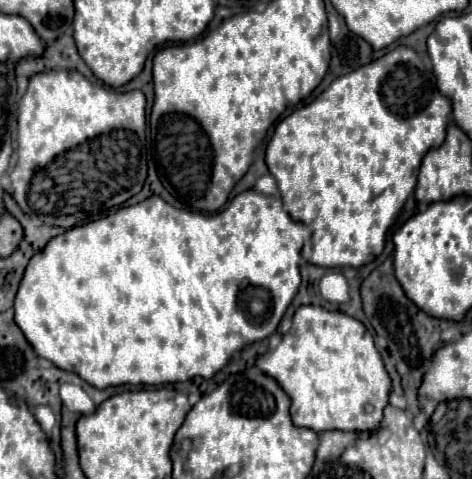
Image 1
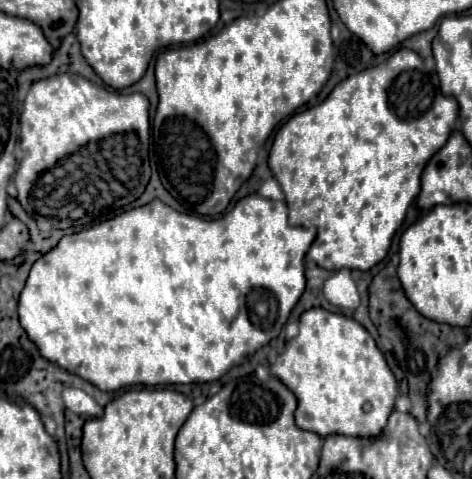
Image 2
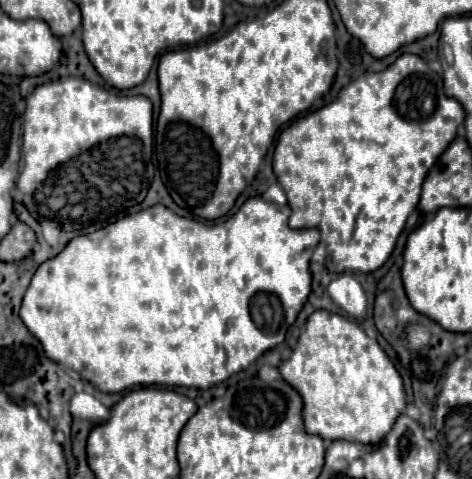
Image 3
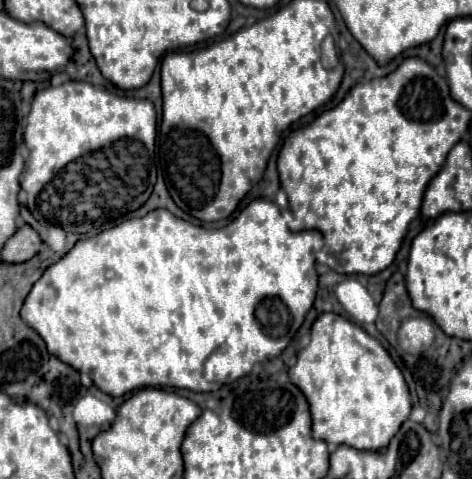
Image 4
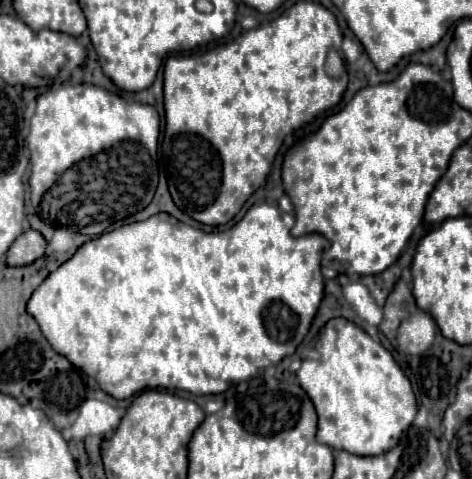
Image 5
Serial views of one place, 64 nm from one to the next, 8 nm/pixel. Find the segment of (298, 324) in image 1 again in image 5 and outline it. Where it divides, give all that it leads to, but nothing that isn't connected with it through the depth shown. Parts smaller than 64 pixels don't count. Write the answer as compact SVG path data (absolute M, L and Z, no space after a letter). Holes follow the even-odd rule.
M344 318L330 320L318 338L318 358L304 360L302 368L298 370L298 382L308 392L310 400L318 412L318 442L330 446L332 450L340 452L346 450L356 456L380 456L392 450L400 436L412 426L418 404L412 390L410 380L400 370L392 354L378 342L374 342L362 328L354 326Z

